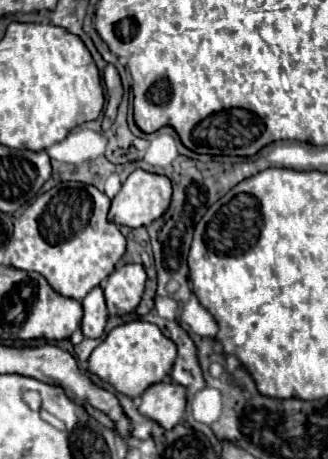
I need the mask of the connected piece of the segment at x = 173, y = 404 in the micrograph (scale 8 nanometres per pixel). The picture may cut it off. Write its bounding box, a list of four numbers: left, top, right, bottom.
[139,382,187,430]

